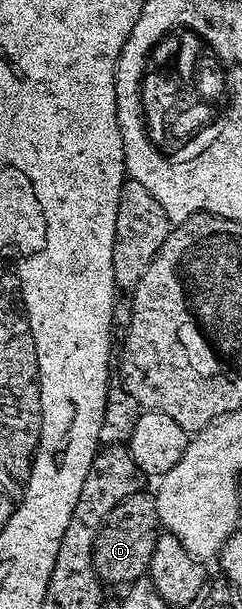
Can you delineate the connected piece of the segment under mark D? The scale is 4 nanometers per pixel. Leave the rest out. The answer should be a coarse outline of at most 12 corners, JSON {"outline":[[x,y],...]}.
{"outline":[[137,489],[99,526],[91,565],[104,584],[144,578],[161,532]]}

